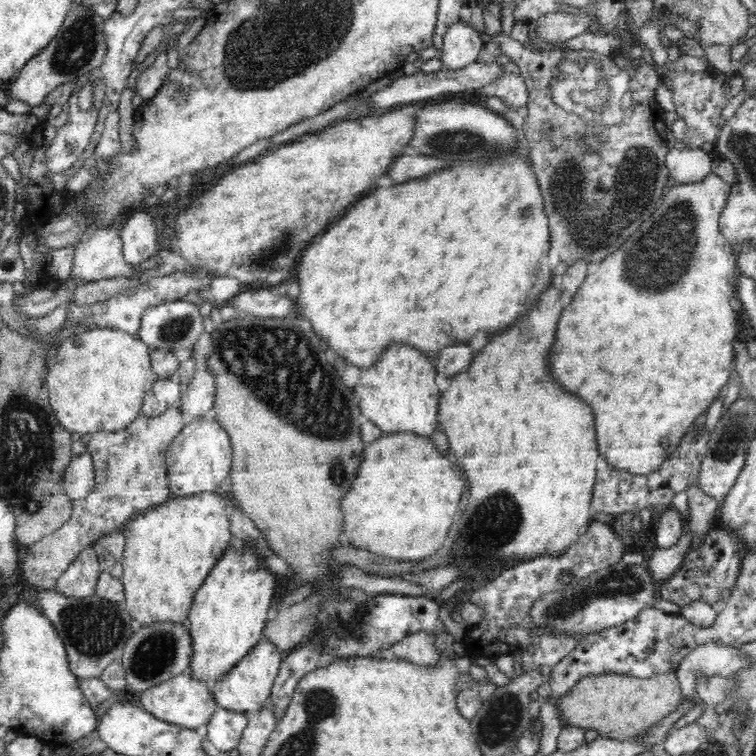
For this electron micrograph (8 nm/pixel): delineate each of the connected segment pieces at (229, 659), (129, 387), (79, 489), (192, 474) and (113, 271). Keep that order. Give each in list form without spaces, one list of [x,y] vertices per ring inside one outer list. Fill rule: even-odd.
[[[259,539],[258,543],[243,541],[240,548],[229,544],[196,591],[188,622],[190,635],[194,639],[190,672],[197,679],[212,684],[263,639],[268,610],[274,602],[279,584],[269,566],[266,548],[260,548],[260,544],[267,542],[264,539]]]
[[[92,329],[66,338],[46,377],[49,402],[60,424],[71,433],[124,430],[142,414],[147,391],[157,381],[149,346],[123,330]]]
[[[84,452],[76,456],[65,470],[63,485],[72,500],[86,498],[95,485],[94,460],[92,454]]]
[[[208,418],[189,419],[187,426],[172,441],[167,451],[168,480],[172,496],[181,497],[216,488],[229,476],[233,462],[230,433],[219,420]]]
[[[114,224],[106,226],[105,229],[92,229],[85,240],[80,240],[76,244],[73,266],[71,270],[71,282],[98,282],[102,278],[137,278],[137,273],[141,270],[134,269],[123,257],[123,244],[120,236],[120,225]]]

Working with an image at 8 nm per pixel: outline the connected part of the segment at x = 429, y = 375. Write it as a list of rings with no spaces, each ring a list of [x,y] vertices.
[[[466,342],[442,347],[435,357],[406,343],[390,344],[372,368],[362,370],[362,378],[356,384],[356,394],[362,398],[362,414],[376,422],[385,434],[412,431],[431,437],[439,424],[441,393],[436,376],[458,374],[470,366],[472,358],[474,350]]]

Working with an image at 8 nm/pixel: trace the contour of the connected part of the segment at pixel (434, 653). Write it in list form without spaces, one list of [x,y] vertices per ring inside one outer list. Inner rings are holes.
[[[426,632],[410,634],[404,641],[393,646],[394,658],[408,661],[424,668],[435,668],[440,662],[440,652],[436,650],[435,635]]]

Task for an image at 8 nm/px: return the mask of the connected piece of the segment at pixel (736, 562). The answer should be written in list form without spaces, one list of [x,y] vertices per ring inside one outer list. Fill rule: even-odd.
[[[720,525],[709,530],[701,541],[700,548],[687,552],[680,570],[660,586],[662,599],[674,602],[680,607],[695,600],[706,602],[714,607],[720,604],[722,599],[730,596],[730,588],[736,584],[741,570],[744,555],[742,542],[734,536],[734,532],[727,531],[726,527]]]

